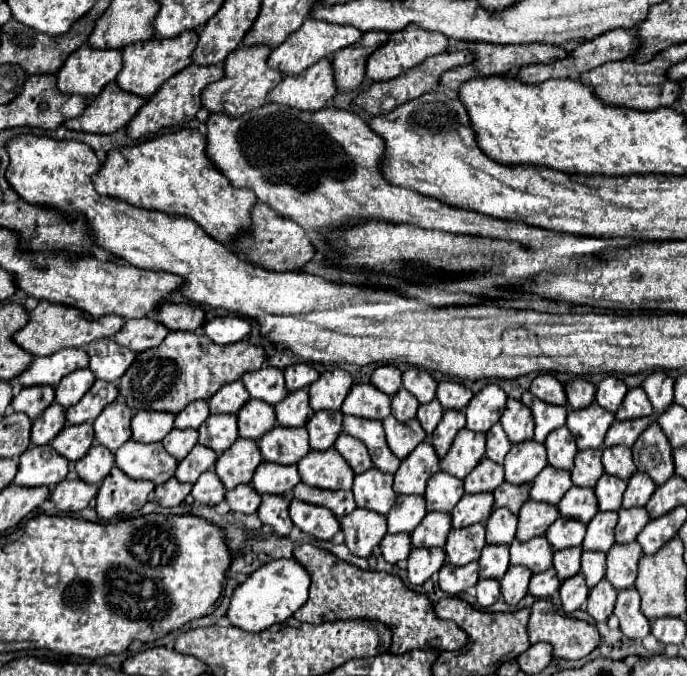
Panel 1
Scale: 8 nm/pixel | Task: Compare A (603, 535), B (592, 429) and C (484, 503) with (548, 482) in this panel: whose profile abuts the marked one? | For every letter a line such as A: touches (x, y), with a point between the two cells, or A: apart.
A: apart
B: apart
C: apart

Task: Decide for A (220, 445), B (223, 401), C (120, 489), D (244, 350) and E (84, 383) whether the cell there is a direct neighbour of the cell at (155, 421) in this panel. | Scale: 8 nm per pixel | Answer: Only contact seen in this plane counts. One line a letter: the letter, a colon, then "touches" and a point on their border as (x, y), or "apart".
A: apart
B: apart
C: apart
D: touches (156, 410)
E: apart

